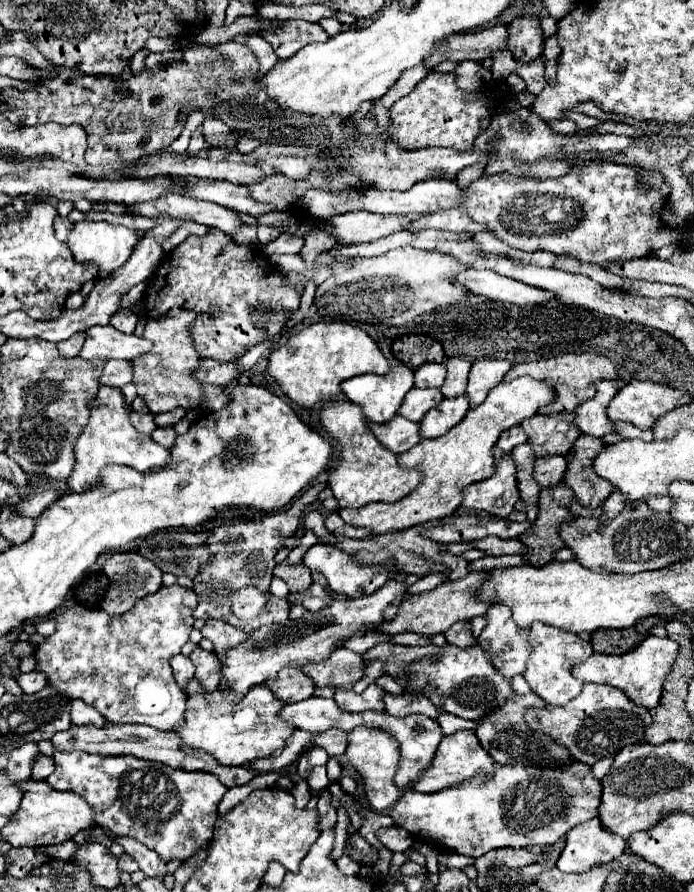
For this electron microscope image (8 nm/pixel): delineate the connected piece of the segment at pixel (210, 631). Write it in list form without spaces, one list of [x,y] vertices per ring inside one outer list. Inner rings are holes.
[[[208,619],[206,625],[200,629],[200,633],[214,643],[214,653],[218,657],[224,655],[226,647],[234,647],[236,643],[240,643],[240,641],[246,639],[244,631],[236,631],[224,619]]]

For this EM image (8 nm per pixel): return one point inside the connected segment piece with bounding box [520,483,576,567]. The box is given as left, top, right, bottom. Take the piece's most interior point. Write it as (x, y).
(542, 540)

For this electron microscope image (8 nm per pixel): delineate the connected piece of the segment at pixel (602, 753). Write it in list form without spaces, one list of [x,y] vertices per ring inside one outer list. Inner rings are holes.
[[[586,683],[578,697],[570,699],[566,705],[546,705],[544,709],[528,707],[524,721],[530,731],[550,735],[554,743],[564,745],[576,761],[594,765],[598,759],[620,751],[626,745],[638,743],[644,731],[652,725],[650,711],[634,705],[620,689],[610,685]]]

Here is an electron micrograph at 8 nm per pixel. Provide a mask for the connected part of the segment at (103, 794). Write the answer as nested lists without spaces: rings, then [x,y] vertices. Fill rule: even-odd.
[[[56,751],[54,765],[56,765],[54,773],[48,777],[48,785],[52,789],[72,791],[80,795],[92,807],[94,821],[100,827],[106,827],[116,835],[134,837],[136,841],[144,843],[148,849],[156,851],[164,863],[172,859],[186,861],[210,843],[214,821],[218,817],[218,803],[228,791],[228,787],[222,785],[218,777],[212,773],[186,771],[180,767],[174,769],[164,763],[146,761],[132,755],[102,757],[102,755],[90,755],[86,751]]]

